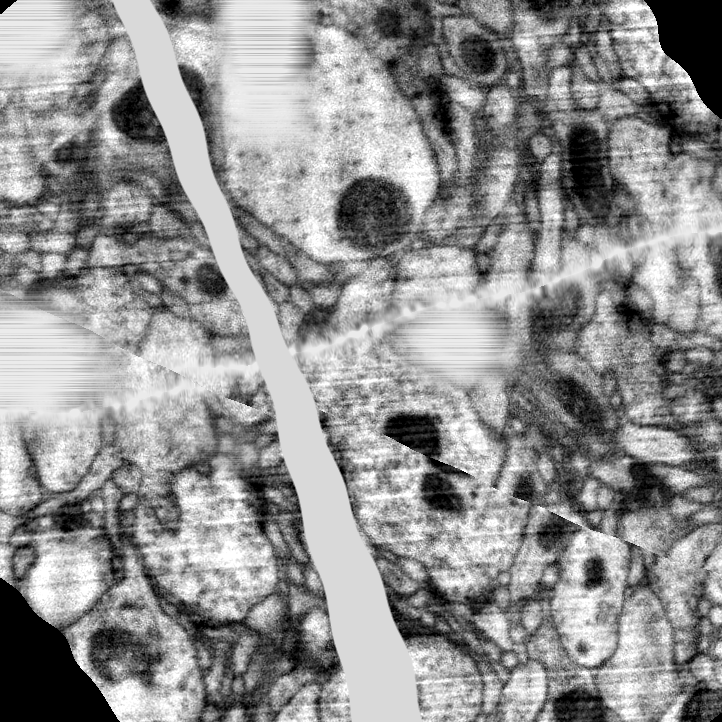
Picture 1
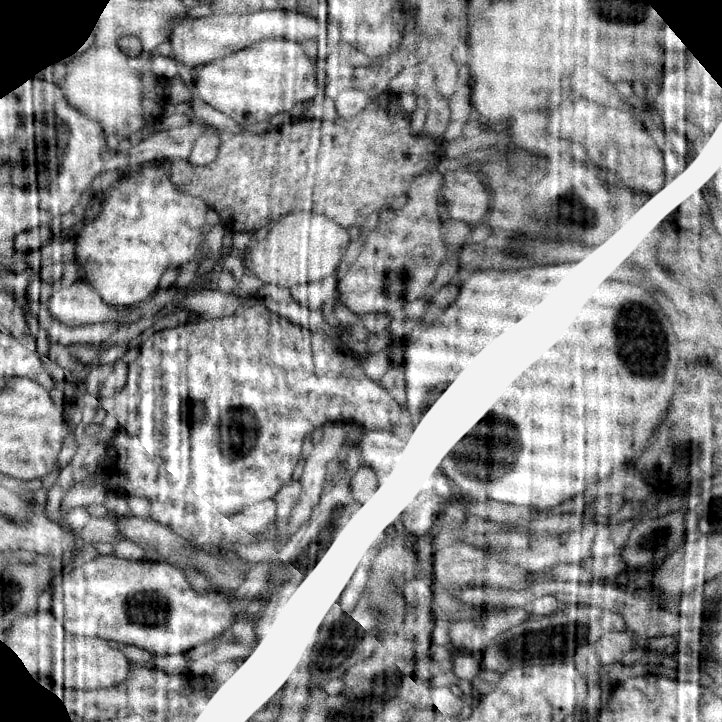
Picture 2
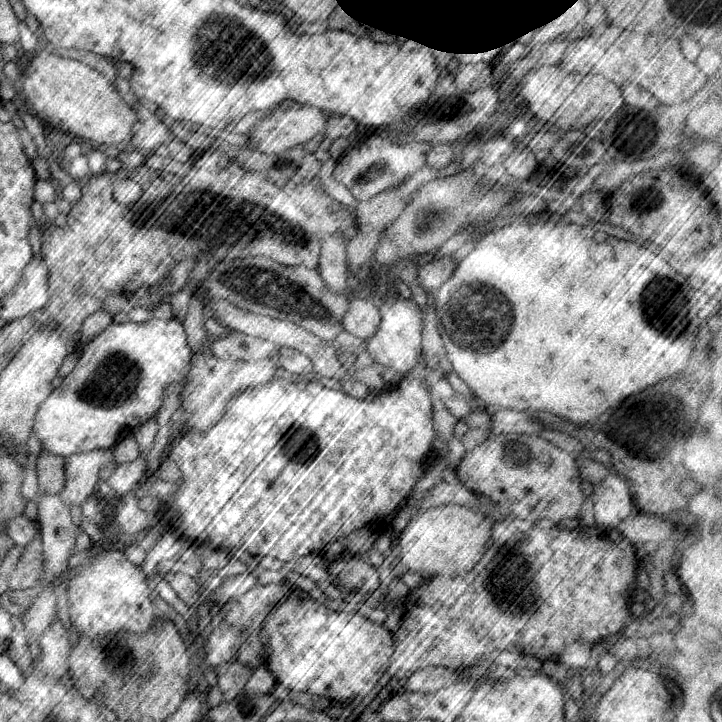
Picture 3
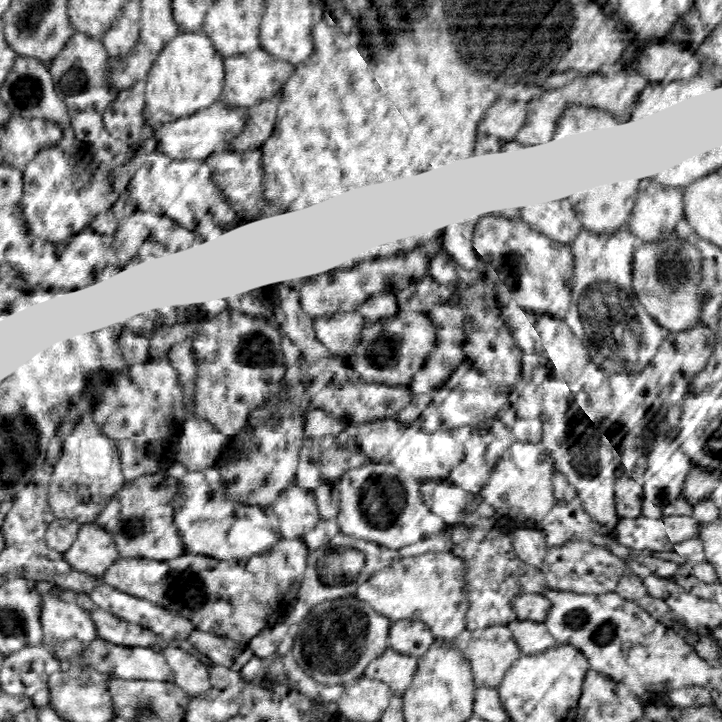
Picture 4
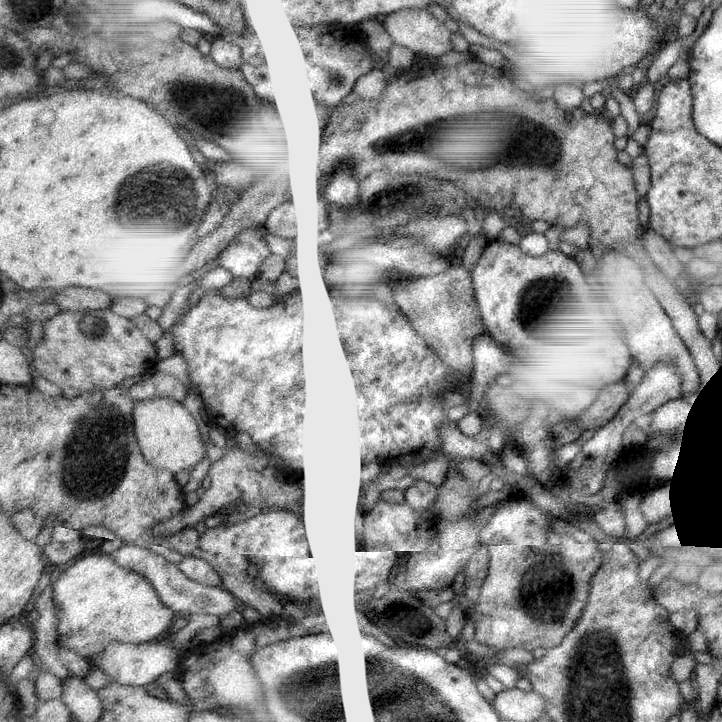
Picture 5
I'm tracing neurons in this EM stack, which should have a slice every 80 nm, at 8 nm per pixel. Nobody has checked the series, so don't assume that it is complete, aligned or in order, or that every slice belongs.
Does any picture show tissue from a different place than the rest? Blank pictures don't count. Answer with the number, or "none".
4

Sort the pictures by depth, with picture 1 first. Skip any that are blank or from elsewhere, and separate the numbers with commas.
1, 2, 3, 5

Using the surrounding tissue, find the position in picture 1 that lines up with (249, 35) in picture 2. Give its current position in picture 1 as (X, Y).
(12, 442)

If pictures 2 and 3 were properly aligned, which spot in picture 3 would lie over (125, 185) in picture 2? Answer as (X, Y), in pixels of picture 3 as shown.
(345, 702)

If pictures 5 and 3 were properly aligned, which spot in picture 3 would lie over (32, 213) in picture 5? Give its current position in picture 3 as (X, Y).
(590, 343)

